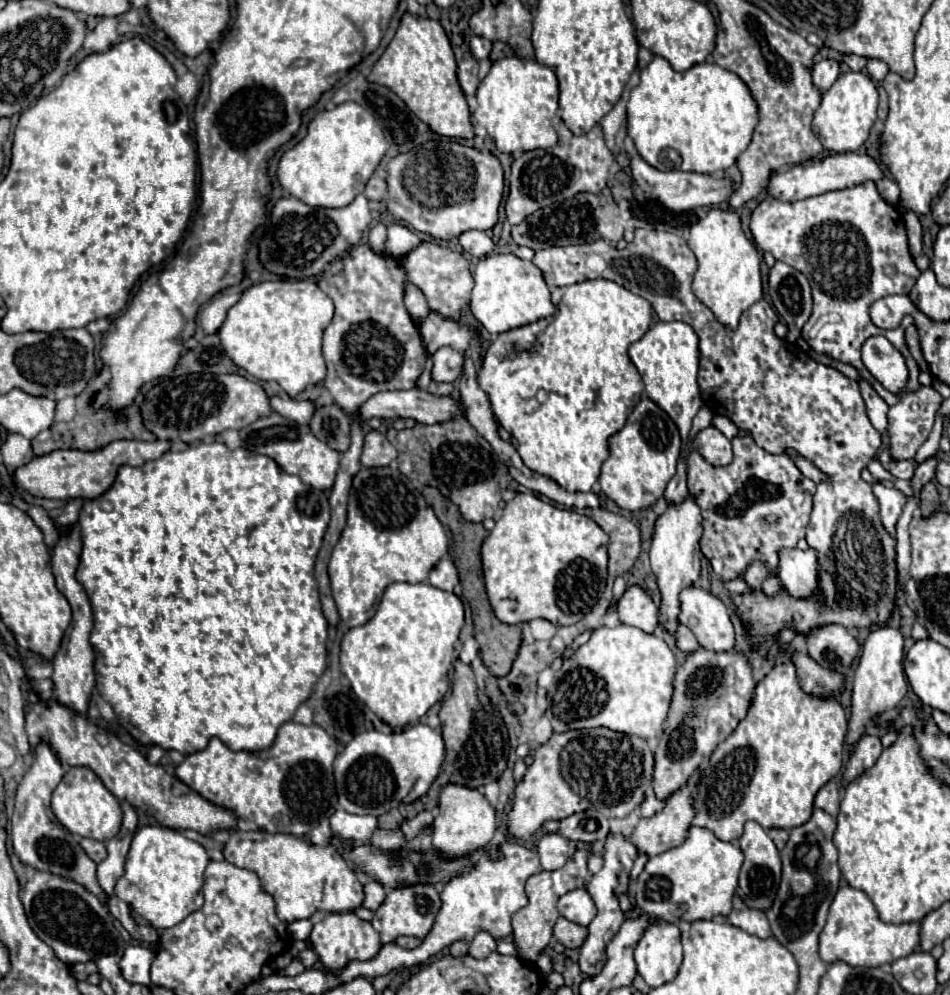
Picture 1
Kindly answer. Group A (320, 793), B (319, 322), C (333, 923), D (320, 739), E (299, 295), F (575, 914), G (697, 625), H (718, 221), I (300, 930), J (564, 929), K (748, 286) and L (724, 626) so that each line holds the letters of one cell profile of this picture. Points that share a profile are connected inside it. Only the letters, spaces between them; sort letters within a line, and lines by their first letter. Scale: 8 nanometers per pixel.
A D
B E
C
F
G L
H K
I
J

